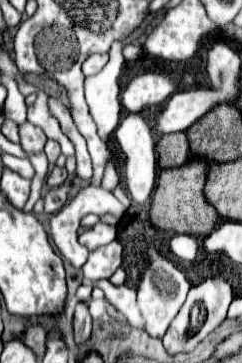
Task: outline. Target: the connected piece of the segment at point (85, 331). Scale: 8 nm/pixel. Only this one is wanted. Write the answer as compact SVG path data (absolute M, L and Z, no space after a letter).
M79 301L75 307L73 327L75 327L75 341L77 343L83 343L91 335L91 315L89 315L89 307L85 305L85 301Z

